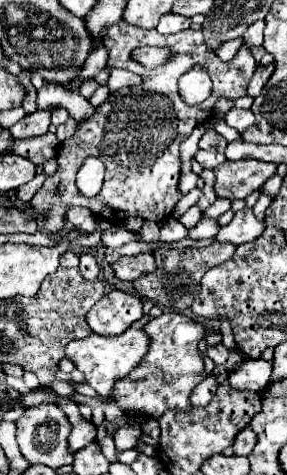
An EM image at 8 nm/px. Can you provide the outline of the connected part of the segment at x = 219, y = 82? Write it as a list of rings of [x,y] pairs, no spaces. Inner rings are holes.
[[[121,19],[105,27],[105,31],[101,33],[101,39],[103,39],[103,45],[109,49],[109,65],[125,67],[133,73],[139,73],[143,77],[143,83],[137,87],[119,89],[111,93],[111,97],[101,107],[95,109],[93,117],[81,121],[77,125],[77,131],[59,145],[57,175],[53,179],[47,179],[41,191],[37,193],[37,197],[31,199],[31,205],[39,213],[47,213],[45,227],[53,235],[63,229],[65,209],[71,205],[87,207],[95,211],[95,215],[101,215],[103,219],[109,219],[113,223],[121,223],[127,217],[141,217],[153,223],[165,221],[173,213],[177,201],[181,199],[181,191],[179,191],[181,141],[185,141],[195,127],[211,119],[215,103],[221,97],[239,99],[247,95],[247,83],[253,77],[253,71],[257,69],[257,63],[249,47],[241,47],[233,61],[223,63],[215,53],[207,51],[201,31],[193,31],[193,29],[185,29],[173,35],[161,35],[157,29],[145,31],[141,27],[131,27],[131,23],[125,23]],[[145,45],[171,49],[171,59],[165,65],[155,69],[143,67],[131,57],[131,53],[137,47],[145,47]],[[197,63],[201,63],[207,69],[213,81],[213,95],[201,105],[191,107],[183,103],[177,91],[177,79]],[[87,155],[95,155],[105,163],[103,187],[95,197],[85,197],[75,185],[77,167],[83,163]]]

